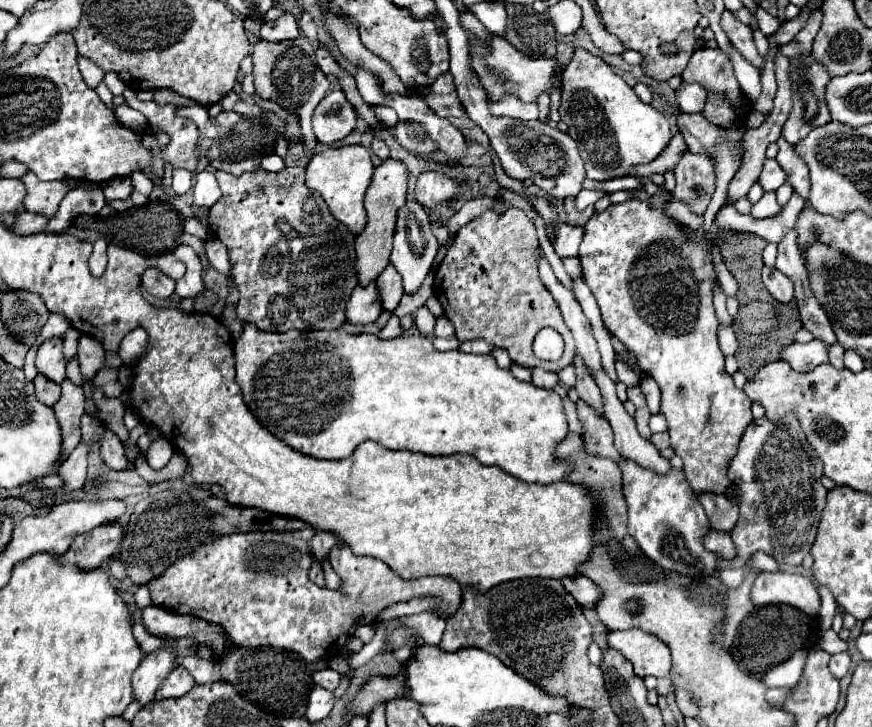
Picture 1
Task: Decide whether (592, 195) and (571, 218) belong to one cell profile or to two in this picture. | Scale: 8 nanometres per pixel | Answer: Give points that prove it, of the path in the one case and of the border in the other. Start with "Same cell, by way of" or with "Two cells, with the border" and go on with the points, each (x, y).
Two cells, with the border (573, 197), (574, 204), (576, 205), (576, 208), (580, 211), (587, 208), (590, 205), (594, 205)

